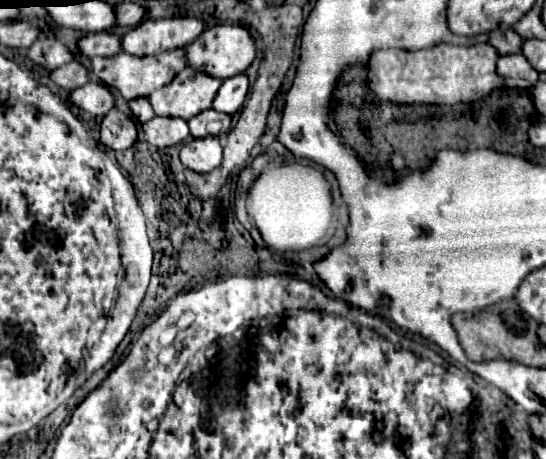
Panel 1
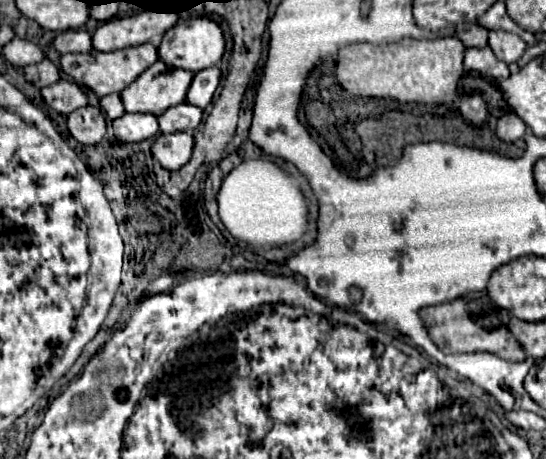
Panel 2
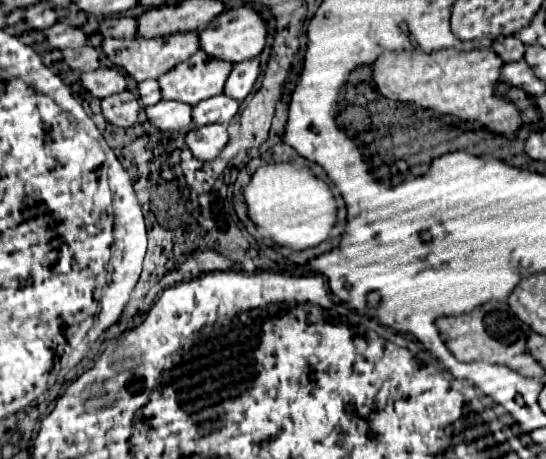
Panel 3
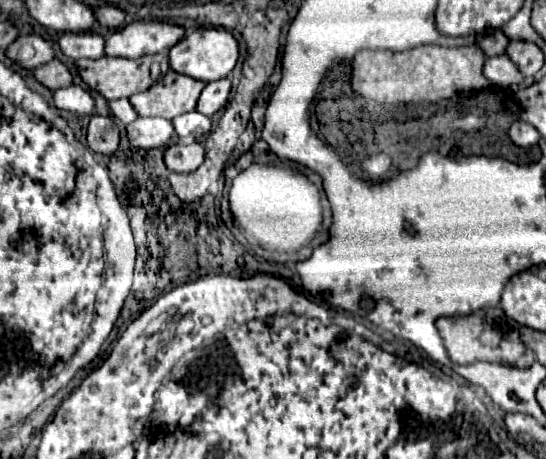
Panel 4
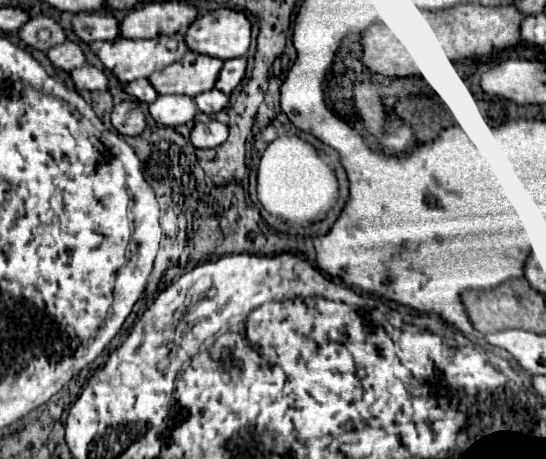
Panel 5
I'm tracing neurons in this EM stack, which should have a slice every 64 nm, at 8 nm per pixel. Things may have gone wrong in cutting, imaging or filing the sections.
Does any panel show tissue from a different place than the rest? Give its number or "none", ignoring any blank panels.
none

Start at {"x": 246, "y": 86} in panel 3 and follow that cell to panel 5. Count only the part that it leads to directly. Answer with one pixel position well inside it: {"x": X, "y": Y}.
{"x": 233, "y": 71}

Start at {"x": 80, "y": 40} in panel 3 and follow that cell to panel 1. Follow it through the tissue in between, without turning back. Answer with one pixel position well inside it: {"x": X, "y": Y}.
{"x": 49, "y": 52}

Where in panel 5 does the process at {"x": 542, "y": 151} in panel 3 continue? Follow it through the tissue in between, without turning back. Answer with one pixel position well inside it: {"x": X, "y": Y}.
{"x": 522, "y": 82}

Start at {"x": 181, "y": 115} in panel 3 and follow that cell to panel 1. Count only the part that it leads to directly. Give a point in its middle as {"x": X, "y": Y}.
{"x": 160, "y": 132}

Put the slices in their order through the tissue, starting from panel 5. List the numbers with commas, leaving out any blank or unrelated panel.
5, 4, 1, 2, 3

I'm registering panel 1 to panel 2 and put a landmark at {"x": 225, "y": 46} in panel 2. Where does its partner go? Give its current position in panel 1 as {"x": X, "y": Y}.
{"x": 259, "y": 49}

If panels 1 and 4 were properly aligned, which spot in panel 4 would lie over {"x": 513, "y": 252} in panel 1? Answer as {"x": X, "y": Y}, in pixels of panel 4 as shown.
{"x": 498, "y": 255}

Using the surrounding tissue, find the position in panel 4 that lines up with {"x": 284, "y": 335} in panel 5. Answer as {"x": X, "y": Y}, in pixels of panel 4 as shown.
{"x": 264, "y": 357}

